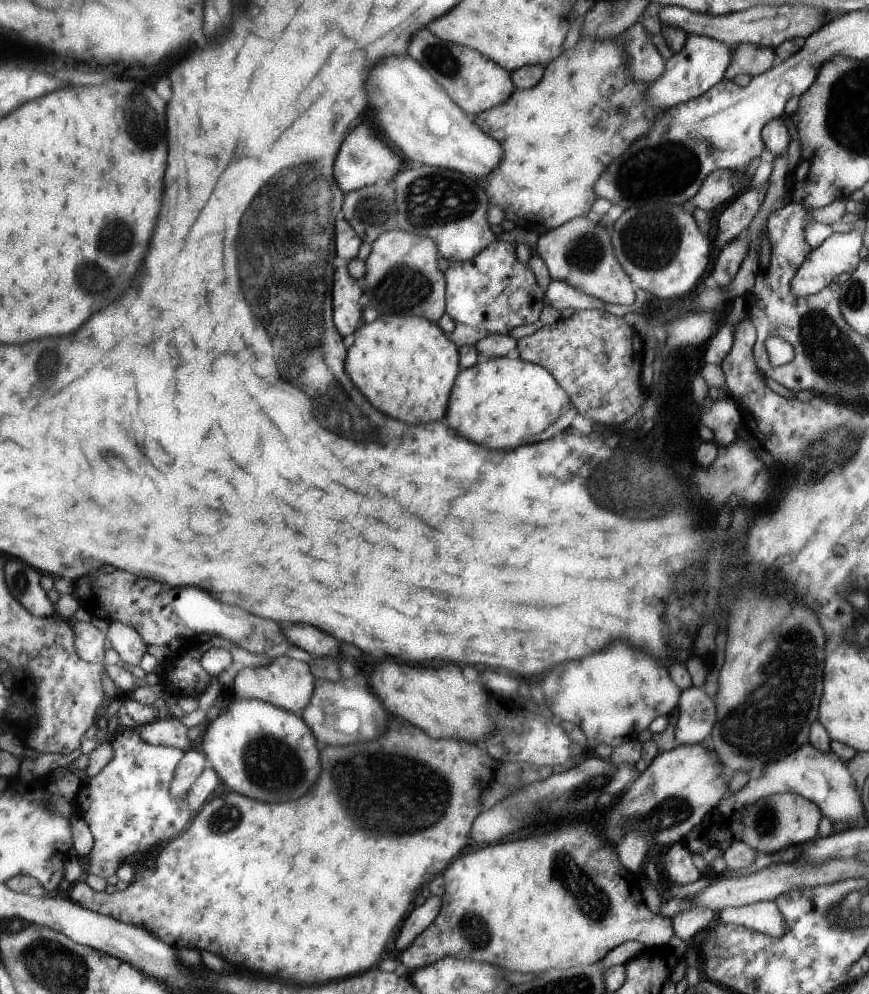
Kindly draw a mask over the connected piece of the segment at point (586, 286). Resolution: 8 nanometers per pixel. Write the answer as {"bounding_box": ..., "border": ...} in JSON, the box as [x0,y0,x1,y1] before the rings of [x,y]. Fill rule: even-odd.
{"bounding_box":[534,217,635,306],"border":[[[587,217],[573,218],[557,228],[543,232],[535,242],[534,251],[543,259],[551,279],[565,280],[569,286],[575,286],[575,290],[585,292],[603,303],[626,306],[633,304],[635,288],[616,259],[611,231],[591,222]]]}

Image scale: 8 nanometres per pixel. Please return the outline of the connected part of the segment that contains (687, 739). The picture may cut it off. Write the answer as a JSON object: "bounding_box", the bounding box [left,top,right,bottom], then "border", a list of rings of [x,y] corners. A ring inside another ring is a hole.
{"bounding_box":[673,686,715,746],"border":[[[689,686],[681,694],[677,724],[673,735],[677,746],[702,744],[715,723],[714,697],[709,698],[702,687]]]}

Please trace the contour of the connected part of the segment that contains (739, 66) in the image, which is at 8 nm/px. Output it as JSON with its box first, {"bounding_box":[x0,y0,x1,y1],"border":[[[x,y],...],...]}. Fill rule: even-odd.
{"bounding_box":[724,43,776,80],"border":[[[747,43],[732,48],[732,61],[724,72],[724,79],[733,80],[739,74],[759,75],[776,63],[774,50]]]}

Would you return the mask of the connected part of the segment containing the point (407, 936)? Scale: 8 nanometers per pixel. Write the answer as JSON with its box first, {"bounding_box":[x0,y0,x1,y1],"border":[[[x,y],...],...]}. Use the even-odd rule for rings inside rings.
{"bounding_box":[392,894,441,956],"border":[[[431,894],[425,898],[425,902],[421,906],[417,906],[409,912],[409,917],[405,918],[405,922],[401,924],[403,934],[397,936],[396,942],[393,942],[392,956],[395,956],[405,949],[412,941],[420,935],[423,930],[428,929],[429,924],[440,914],[441,898]]]}

